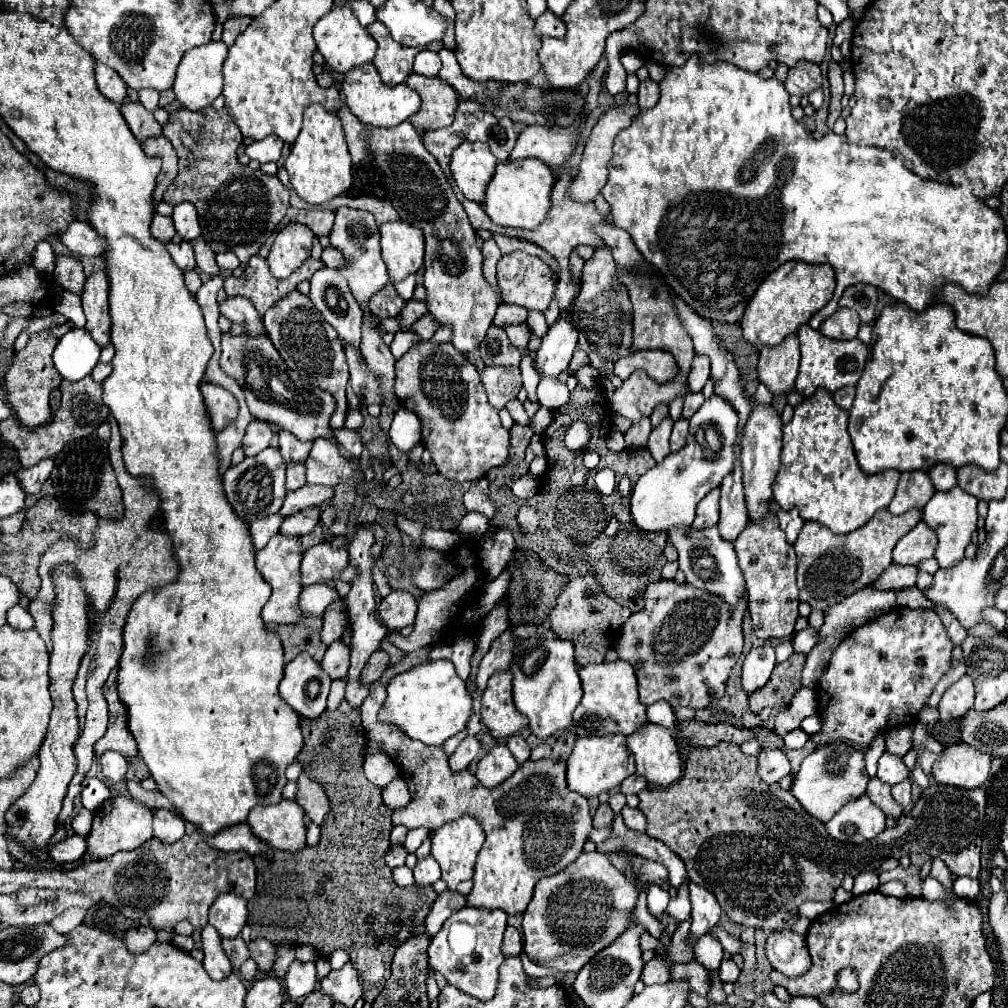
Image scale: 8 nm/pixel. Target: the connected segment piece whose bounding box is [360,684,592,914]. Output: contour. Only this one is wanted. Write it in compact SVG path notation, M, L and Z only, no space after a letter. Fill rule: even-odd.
M370 688L368 698L362 704L362 726L366 736L380 744L380 748L398 766L400 776L410 788L412 800L408 806L394 810L392 824L406 828L428 828L434 832L446 822L452 822L464 814L474 816L484 828L486 840L476 860L474 888L468 894L468 906L502 908L506 914L524 912L536 882L544 876L556 874L572 864L580 854L592 830L592 816L588 812L588 800L578 792L568 790L566 784L566 760L574 744L568 740L556 740L552 754L538 762L528 760L500 786L488 790L468 770L452 772L444 746L428 748L418 740L404 736L392 724L378 720L378 710L386 700L386 688Z

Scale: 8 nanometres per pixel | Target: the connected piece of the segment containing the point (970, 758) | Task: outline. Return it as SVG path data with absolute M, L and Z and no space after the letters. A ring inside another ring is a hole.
M952 744L936 762L932 778L940 784L952 784L958 788L978 788L988 780L990 760L988 754L970 744Z

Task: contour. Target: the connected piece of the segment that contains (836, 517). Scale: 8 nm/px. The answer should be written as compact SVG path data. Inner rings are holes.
M818 388L814 396L806 398L800 406L794 408L794 418L784 426L784 448L782 448L782 468L774 480L774 502L782 510L800 510L802 520L820 522L828 526L834 534L848 534L864 526L876 510L888 508L894 498L896 484L900 478L898 470L886 470L880 474L864 474L856 462L850 434L846 430L848 412L836 408L832 394L826 388Z

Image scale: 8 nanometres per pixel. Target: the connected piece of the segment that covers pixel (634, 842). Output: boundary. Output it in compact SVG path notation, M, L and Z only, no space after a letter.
M620 813L615 814L612 834L606 842L598 844L596 850L600 850L602 854L610 854L610 852L636 852L648 860L654 860L654 862L660 862L664 866L668 866L670 870L670 884L674 888L678 888L686 878L686 868L684 868L684 862L666 846L662 844L660 840L654 840L650 838L646 832L634 832L630 830Z

